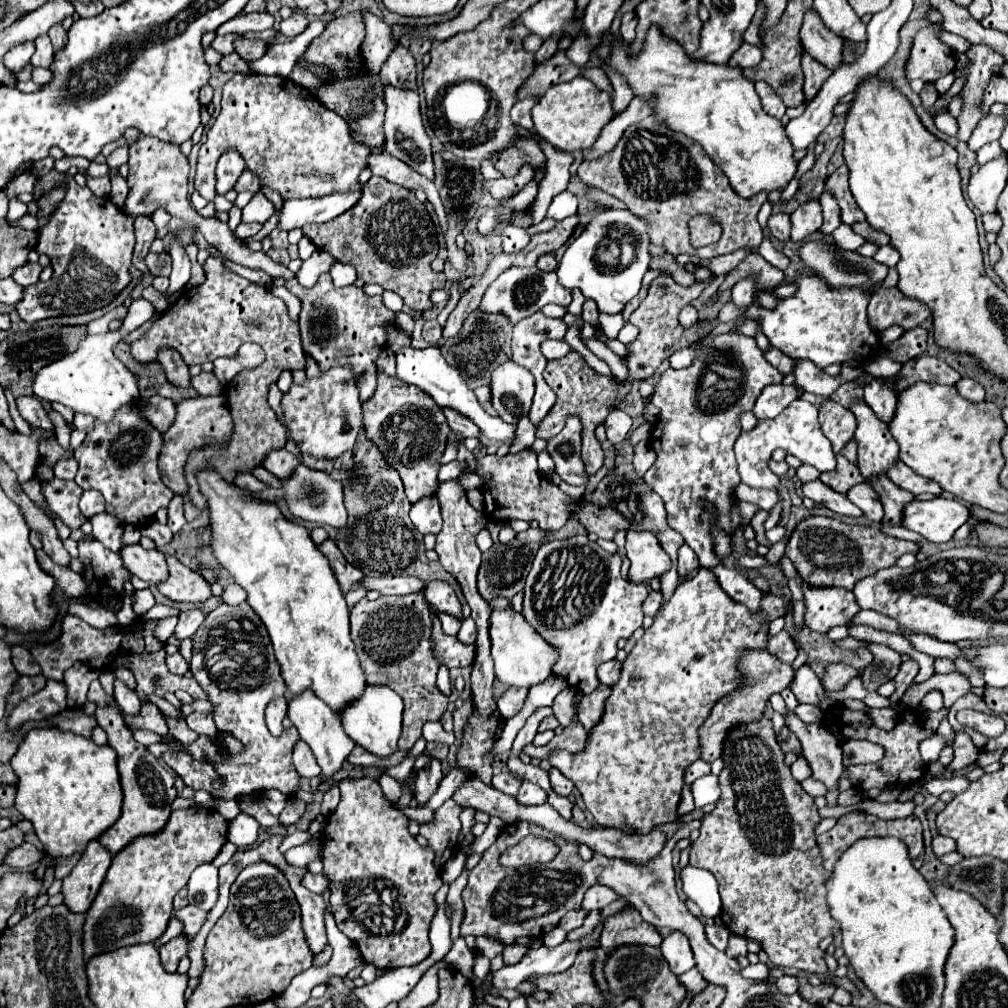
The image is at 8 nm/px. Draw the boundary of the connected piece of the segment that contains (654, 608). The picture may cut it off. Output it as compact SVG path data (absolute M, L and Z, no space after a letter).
M652 590L650 594L648 594L648 598L644 600L644 614L646 616L656 616L656 612L658 612L658 608L662 606L662 592L660 590Z

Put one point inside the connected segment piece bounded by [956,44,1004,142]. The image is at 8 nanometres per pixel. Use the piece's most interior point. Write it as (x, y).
(981, 58)

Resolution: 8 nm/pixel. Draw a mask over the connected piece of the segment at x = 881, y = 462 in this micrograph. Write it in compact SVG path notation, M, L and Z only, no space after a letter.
M854 402L850 410L854 412L854 416L858 420L858 428L856 428L854 440L858 442L858 468L860 468L862 476L866 480L870 480L874 476L888 474L888 470L900 460L898 442L894 440L894 436L886 428L886 424L882 424L878 418L874 418L874 412L870 412L870 408L866 408L864 402Z

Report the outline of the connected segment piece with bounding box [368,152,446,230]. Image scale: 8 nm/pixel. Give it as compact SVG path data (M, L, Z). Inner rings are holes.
M388 152L370 154L368 156L368 168L372 170L372 176L386 178L388 182L396 182L398 186L404 186L412 192L424 190L428 194L428 200L434 204L434 208L438 212L442 230L446 230L446 214L444 214L444 208L442 208L442 202L440 202L440 196L438 196L434 182L428 182L424 176L418 176L418 172L414 172L412 168L408 168L400 160L394 160L392 156L388 156Z

